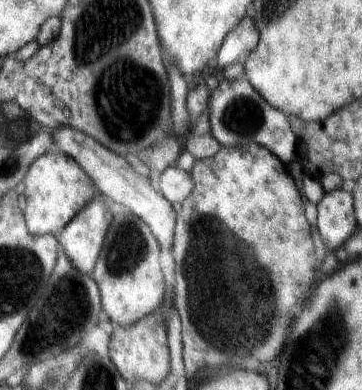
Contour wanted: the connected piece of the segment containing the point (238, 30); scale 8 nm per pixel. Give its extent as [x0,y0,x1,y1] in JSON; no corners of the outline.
[216,17,258,69]

